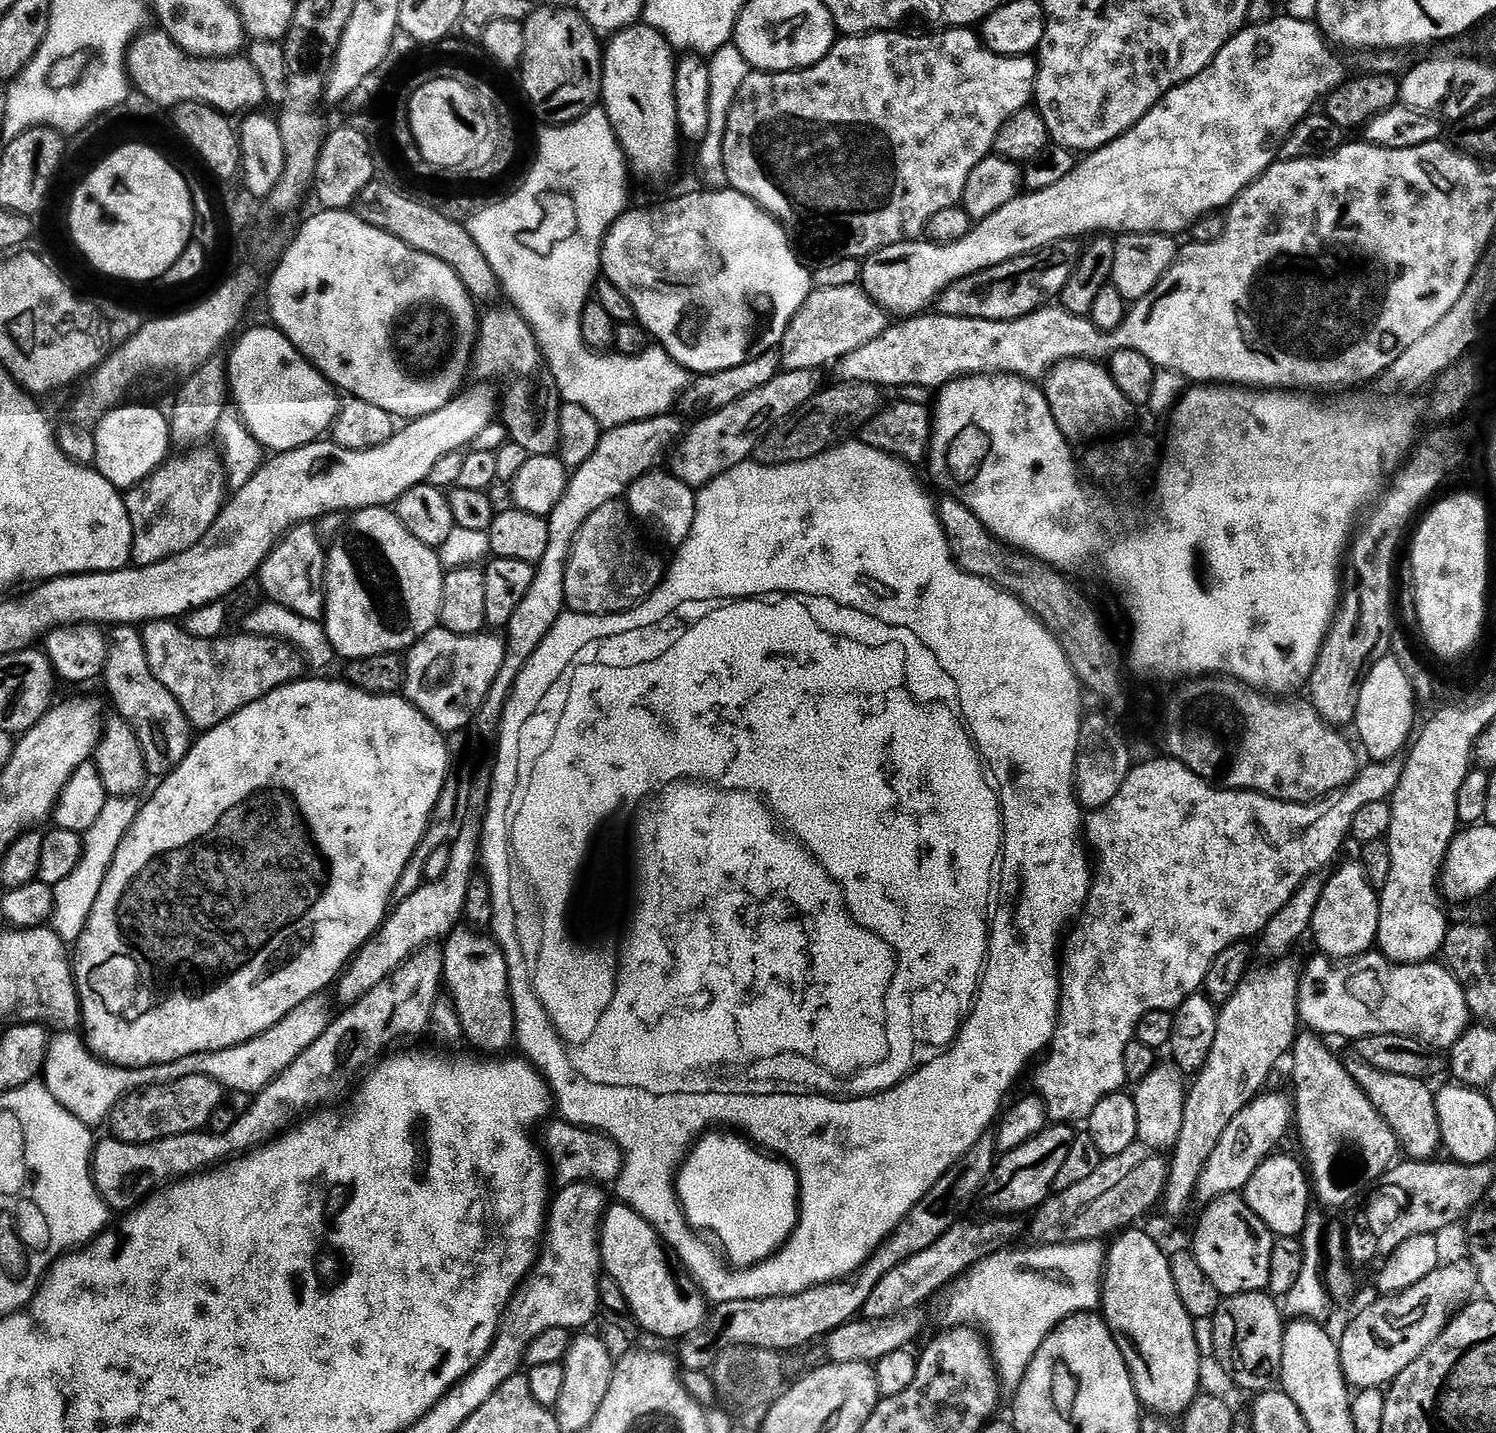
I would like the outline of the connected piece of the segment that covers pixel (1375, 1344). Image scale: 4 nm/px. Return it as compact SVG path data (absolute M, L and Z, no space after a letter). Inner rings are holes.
M1464 1256L1450 1264L1440 1264L1430 1272L1408 1287L1406 1290L1394 1295L1381 1295L1371 1307L1357 1311L1354 1320L1347 1326L1342 1338L1339 1339L1340 1361L1342 1370L1349 1387L1356 1390L1383 1387L1392 1383L1402 1370L1405 1370L1414 1360L1420 1358L1424 1350L1437 1341L1452 1317L1452 1311L1468 1304L1479 1291L1480 1271L1471 1257Z

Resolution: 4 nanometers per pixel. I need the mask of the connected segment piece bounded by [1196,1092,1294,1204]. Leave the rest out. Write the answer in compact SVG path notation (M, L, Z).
M1261 1093L1251 1103L1235 1115L1234 1121L1225 1124L1217 1146L1210 1154L1197 1180L1197 1193L1200 1202L1208 1203L1227 1193L1243 1191L1254 1171L1262 1161L1275 1153L1275 1148L1284 1138L1294 1120L1291 1101L1280 1094Z

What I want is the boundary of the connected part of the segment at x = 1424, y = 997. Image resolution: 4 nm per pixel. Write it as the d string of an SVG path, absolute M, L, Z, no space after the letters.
M1379 950L1343 962L1316 954L1308 965L1303 965L1300 974L1298 1016L1305 1029L1324 1038L1341 1036L1344 1040L1355 1042L1372 1035L1402 1035L1419 1040L1432 1050L1450 1050L1470 1027L1466 994L1447 966L1440 962L1394 964Z

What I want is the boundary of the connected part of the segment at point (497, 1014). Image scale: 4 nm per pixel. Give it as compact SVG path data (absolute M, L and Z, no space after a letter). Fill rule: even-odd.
M468 926L456 927L443 941L442 951L443 983L460 1019L463 1039L481 1048L484 1054L507 1053L504 1051L513 1047L516 1039L516 1023L504 951L491 935Z

